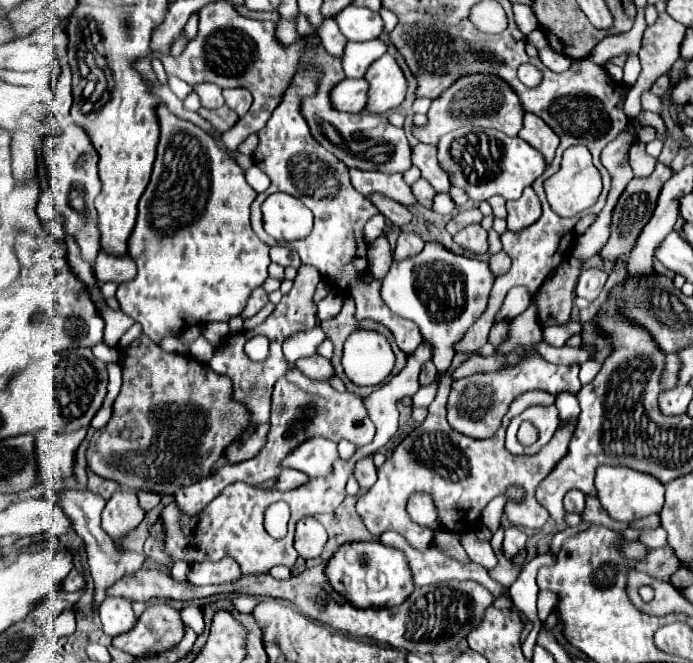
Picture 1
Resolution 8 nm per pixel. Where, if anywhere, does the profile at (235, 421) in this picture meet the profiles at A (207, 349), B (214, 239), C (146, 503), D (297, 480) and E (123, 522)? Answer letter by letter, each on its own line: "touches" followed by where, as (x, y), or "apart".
A: touches (197, 359)
B: touches (149, 338)
C: touches (150, 491)
D: apart
E: touches (128, 490)

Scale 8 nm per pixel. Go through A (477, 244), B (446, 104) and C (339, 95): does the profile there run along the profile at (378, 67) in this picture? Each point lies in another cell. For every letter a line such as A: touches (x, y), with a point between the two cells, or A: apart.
A: apart
B: apart
C: touches (367, 92)

